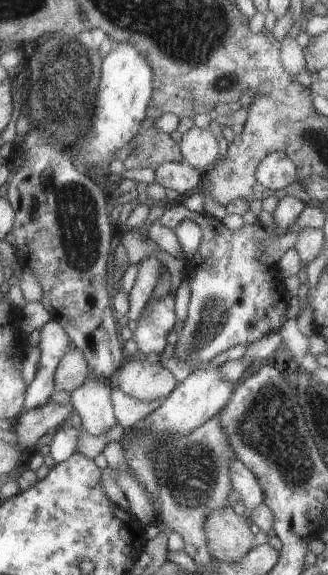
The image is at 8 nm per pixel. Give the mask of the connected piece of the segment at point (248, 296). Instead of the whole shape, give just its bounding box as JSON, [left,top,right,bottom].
[158,196,306,365]

